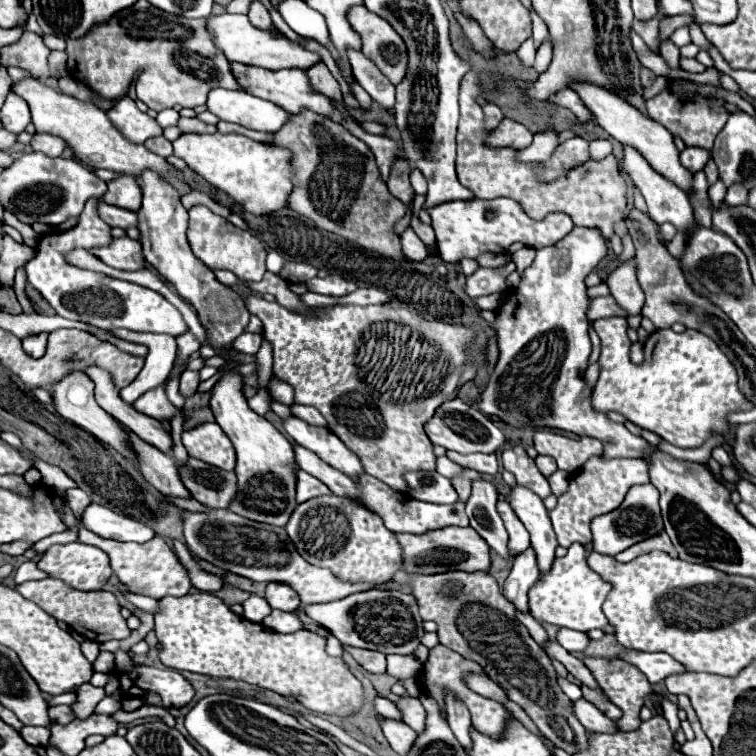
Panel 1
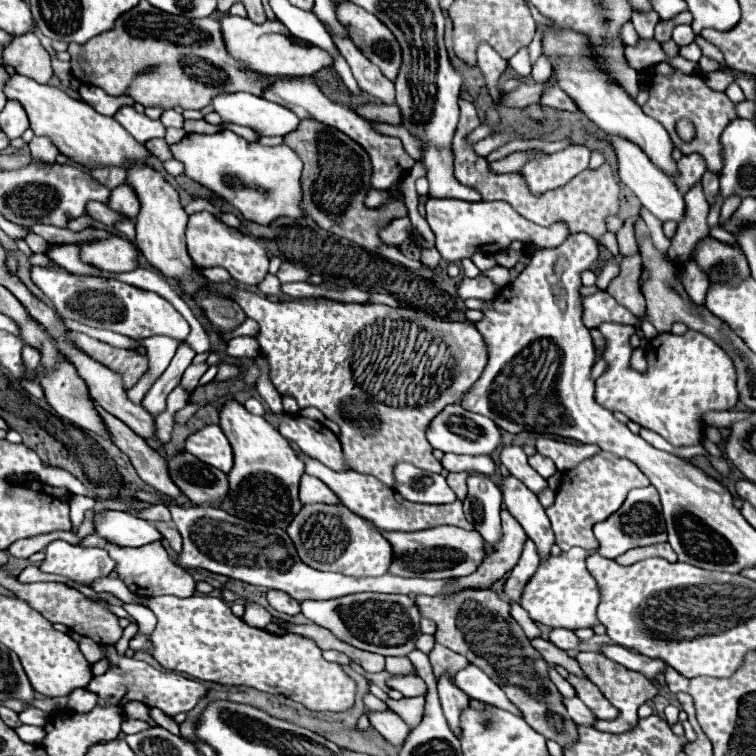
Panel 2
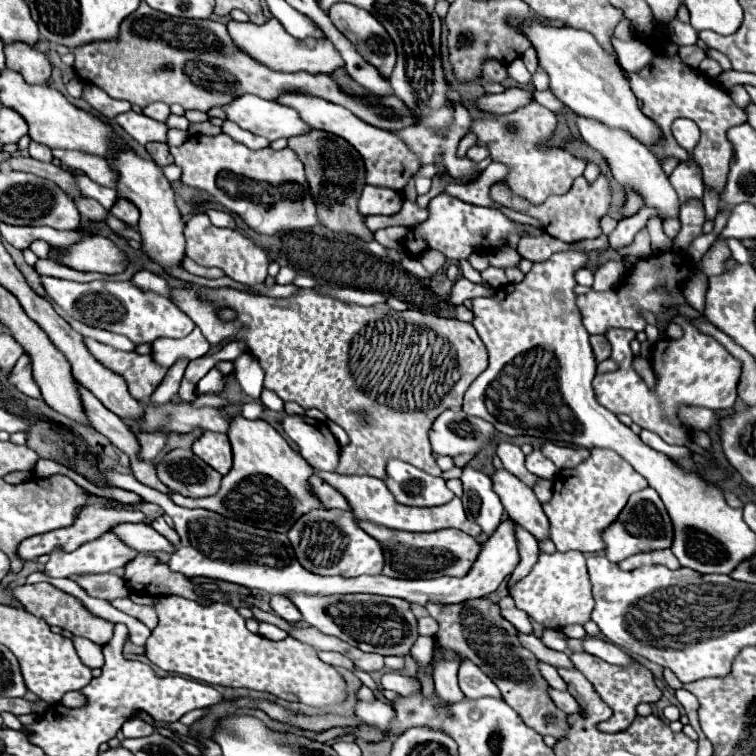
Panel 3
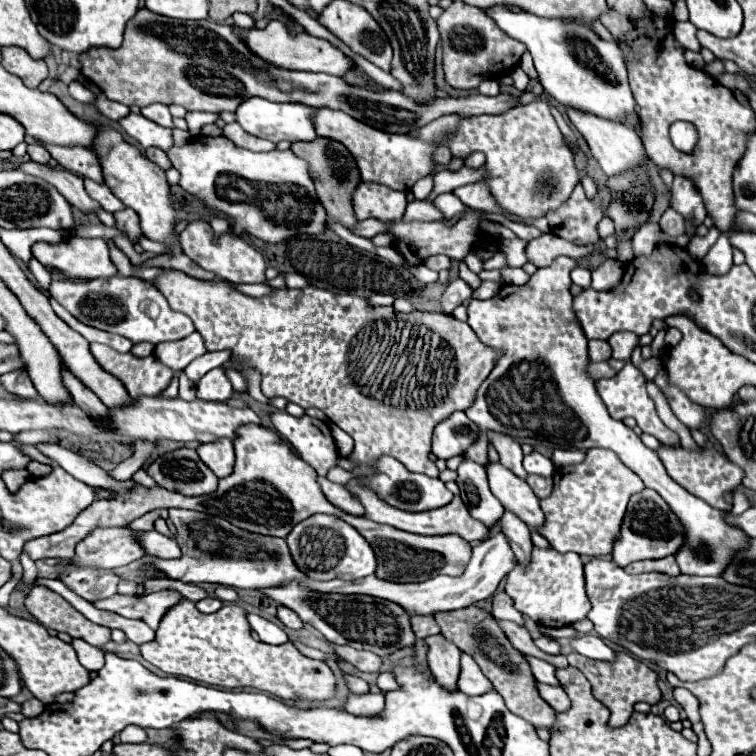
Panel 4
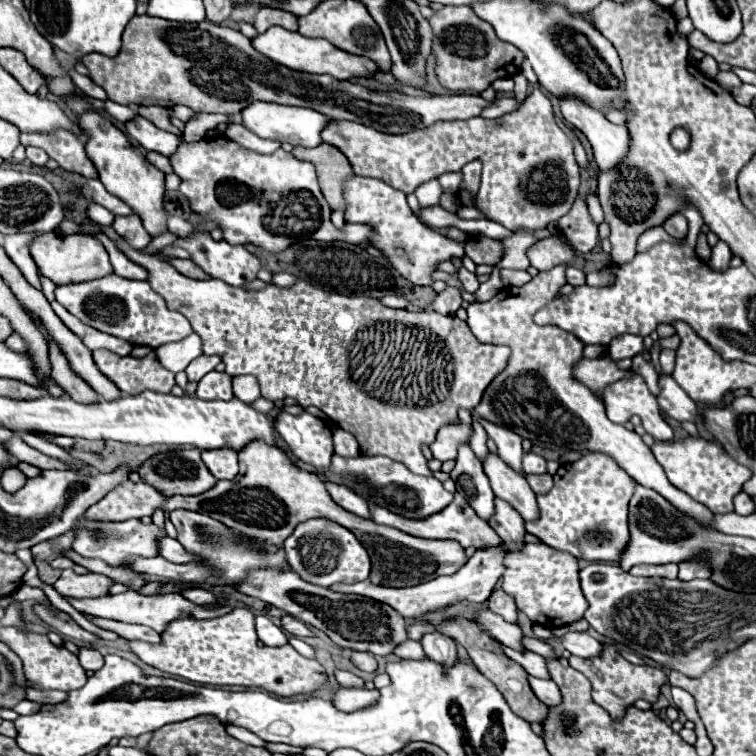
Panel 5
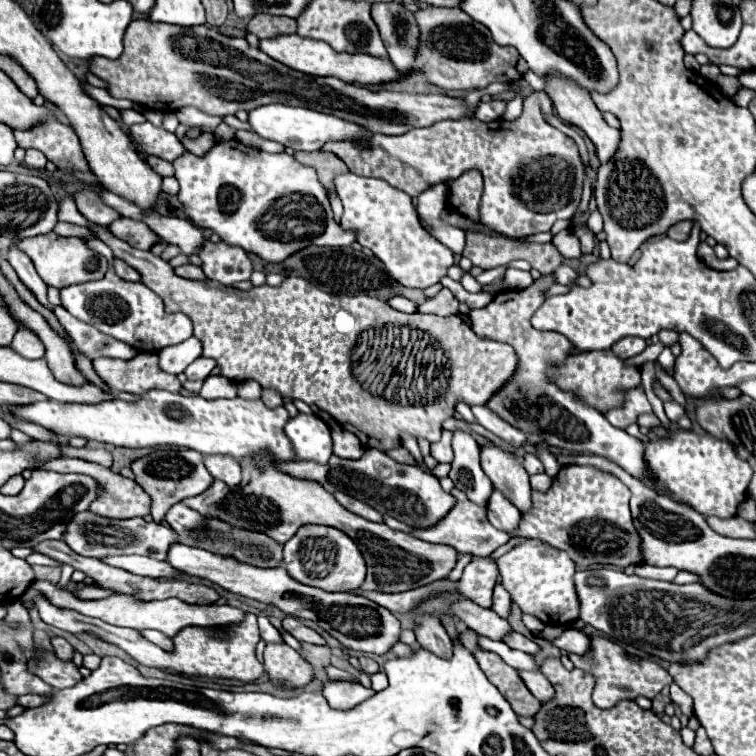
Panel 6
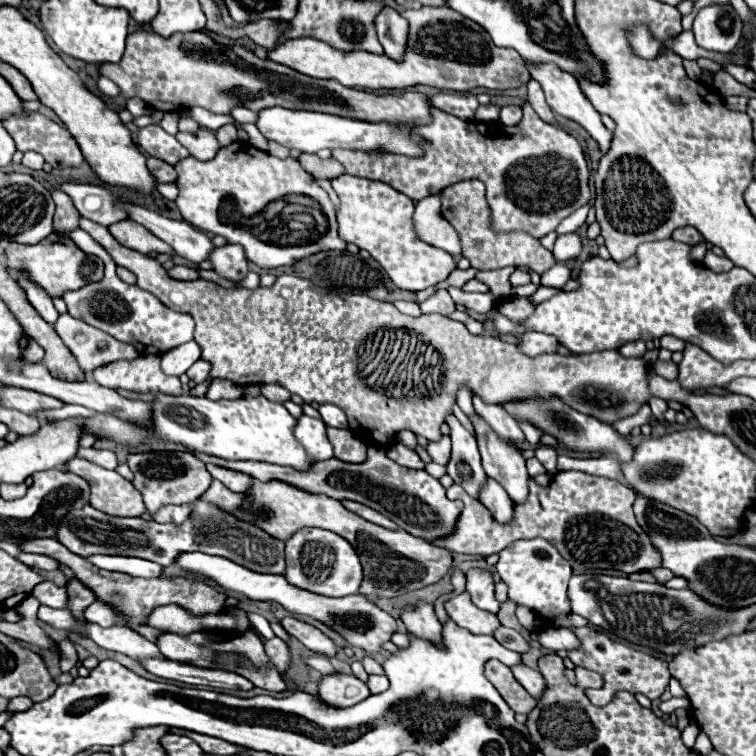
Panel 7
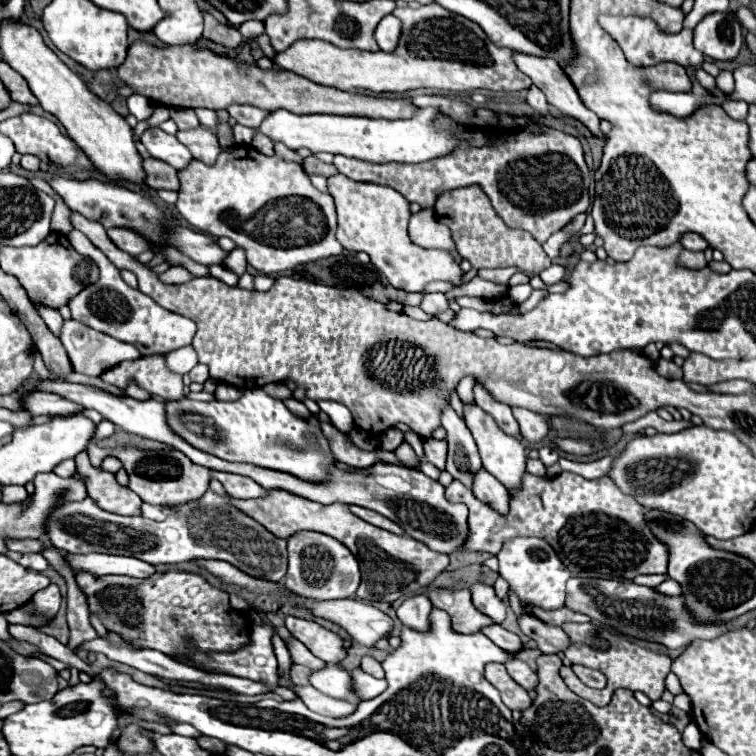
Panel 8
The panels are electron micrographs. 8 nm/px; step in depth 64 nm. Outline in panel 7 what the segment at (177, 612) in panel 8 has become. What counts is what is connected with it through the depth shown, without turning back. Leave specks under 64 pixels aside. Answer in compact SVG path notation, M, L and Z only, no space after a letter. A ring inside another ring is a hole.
M44 538L44 540L32 540L28 544L22 544L24 552L34 552L34 554L46 554L52 556L54 560L66 564L76 578L86 584L90 590L94 590L94 594L108 602L114 604L122 614L126 614L130 618L130 628L134 628L136 632L144 634L148 640L154 640L156 634L160 634L160 630L148 628L144 626L144 618L146 614L160 604L180 604L182 608L190 610L192 614L206 614L206 612L220 612L224 610L224 600L226 594L218 592L216 588L200 582L200 580L188 580L188 578L134 578L128 574L120 574L120 572L104 572L102 568L96 568L94 564L88 564L86 558L76 556L74 552L70 552L68 548L64 548L64 544L60 544L56 538Z

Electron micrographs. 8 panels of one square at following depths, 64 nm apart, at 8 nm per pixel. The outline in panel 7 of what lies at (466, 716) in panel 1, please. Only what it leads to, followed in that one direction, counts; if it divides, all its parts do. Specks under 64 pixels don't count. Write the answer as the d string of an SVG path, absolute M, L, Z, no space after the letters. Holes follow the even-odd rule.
M418 604L416 608L406 608L402 610L402 620L408 628L410 634L414 634L416 638L422 640L432 640L432 644L442 644L442 624L438 622L436 614L434 614L434 606L432 604Z

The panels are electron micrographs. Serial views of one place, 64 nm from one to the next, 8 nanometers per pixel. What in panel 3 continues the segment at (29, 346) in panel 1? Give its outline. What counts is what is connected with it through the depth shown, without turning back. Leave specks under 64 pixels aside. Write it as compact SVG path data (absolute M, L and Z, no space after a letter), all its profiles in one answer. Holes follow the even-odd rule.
M24 352L10 372L10 382L30 398L40 398L38 384L32 380L32 364L28 364L28 354Z

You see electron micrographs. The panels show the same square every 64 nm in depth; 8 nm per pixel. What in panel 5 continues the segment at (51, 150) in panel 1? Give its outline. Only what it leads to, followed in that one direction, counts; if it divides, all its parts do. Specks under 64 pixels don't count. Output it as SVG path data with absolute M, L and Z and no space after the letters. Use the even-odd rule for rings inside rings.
M26 148L26 158L34 164L34 166L44 166L48 162L48 154L42 148Z

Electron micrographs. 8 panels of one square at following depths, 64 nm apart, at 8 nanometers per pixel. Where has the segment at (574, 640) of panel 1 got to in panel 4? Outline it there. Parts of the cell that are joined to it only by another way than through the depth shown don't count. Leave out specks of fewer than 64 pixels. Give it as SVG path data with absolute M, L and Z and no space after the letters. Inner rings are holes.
M542 634L538 640L534 640L536 642L536 646L540 648L540 650L544 650L544 652L548 652L548 654L560 654L560 644L554 640L554 638L550 638L550 636L546 636L546 634Z

